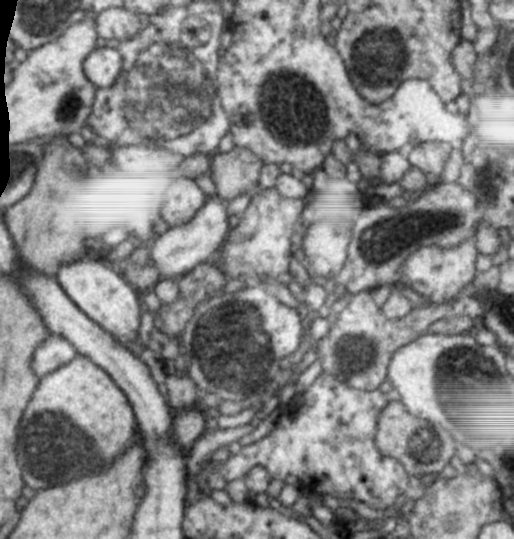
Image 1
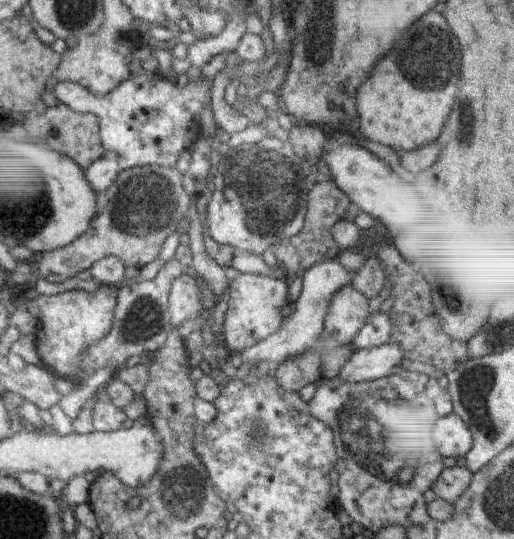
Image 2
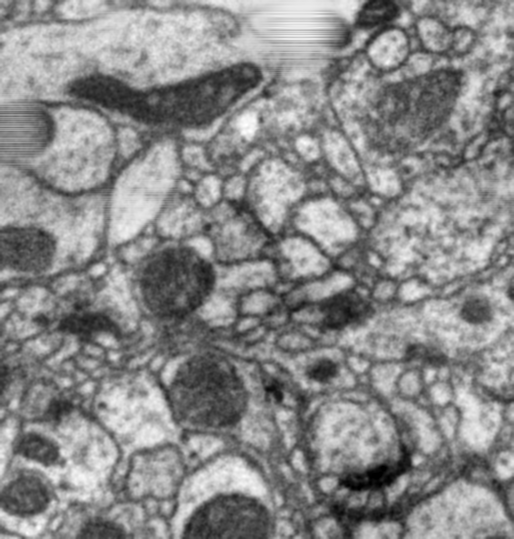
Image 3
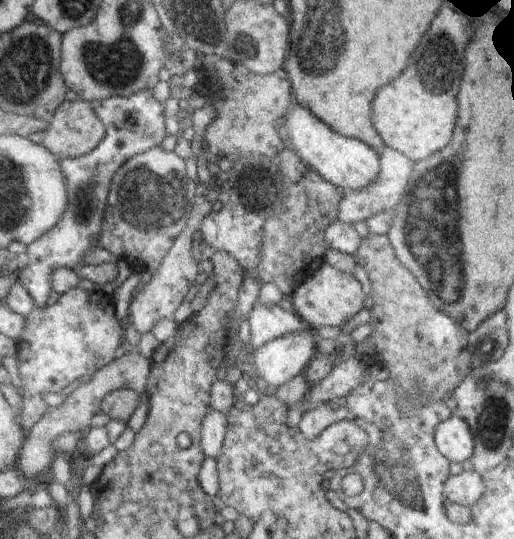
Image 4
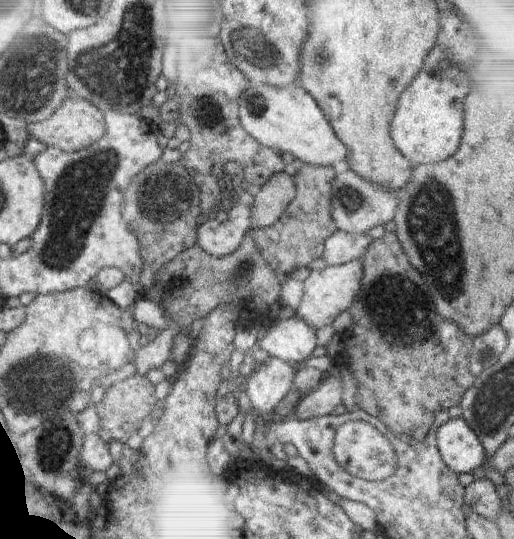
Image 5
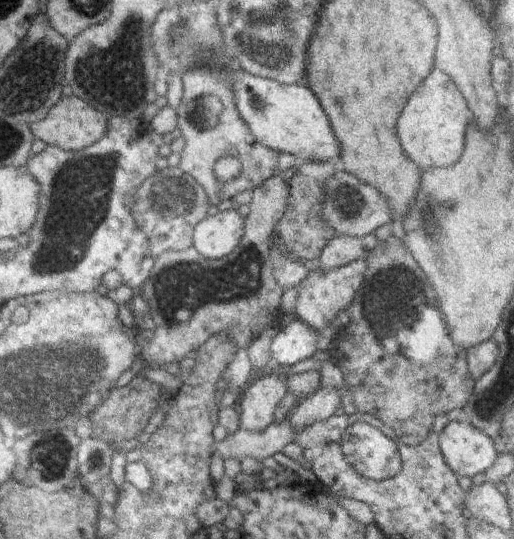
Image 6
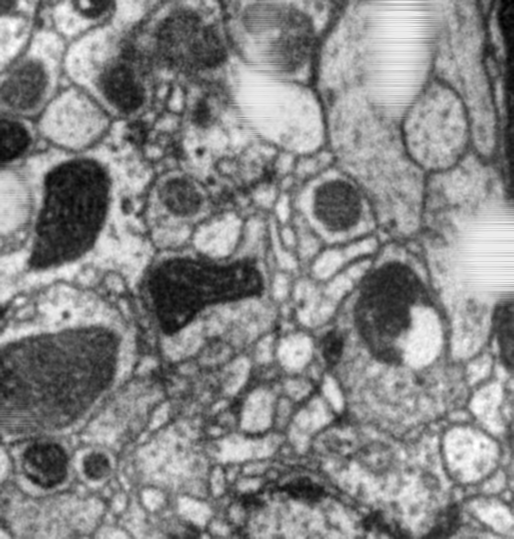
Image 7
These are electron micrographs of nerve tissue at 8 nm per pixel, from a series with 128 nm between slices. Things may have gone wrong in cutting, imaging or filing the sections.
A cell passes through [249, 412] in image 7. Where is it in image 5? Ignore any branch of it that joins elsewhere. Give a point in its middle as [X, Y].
[272, 381]

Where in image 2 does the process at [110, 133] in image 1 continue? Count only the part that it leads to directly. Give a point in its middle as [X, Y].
[386, 460]

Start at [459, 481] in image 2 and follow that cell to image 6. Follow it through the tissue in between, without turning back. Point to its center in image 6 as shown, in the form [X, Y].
[485, 502]

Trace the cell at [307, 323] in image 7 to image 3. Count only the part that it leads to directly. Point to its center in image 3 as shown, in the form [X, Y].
[274, 186]

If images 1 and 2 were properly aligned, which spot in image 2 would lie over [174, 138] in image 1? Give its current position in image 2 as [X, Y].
[365, 381]

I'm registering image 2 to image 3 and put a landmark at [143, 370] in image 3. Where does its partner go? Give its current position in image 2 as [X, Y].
[178, 140]

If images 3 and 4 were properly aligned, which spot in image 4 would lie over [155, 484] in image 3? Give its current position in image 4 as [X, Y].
[63, 132]

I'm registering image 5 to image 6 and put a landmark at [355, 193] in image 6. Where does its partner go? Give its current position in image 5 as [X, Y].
[355, 193]

